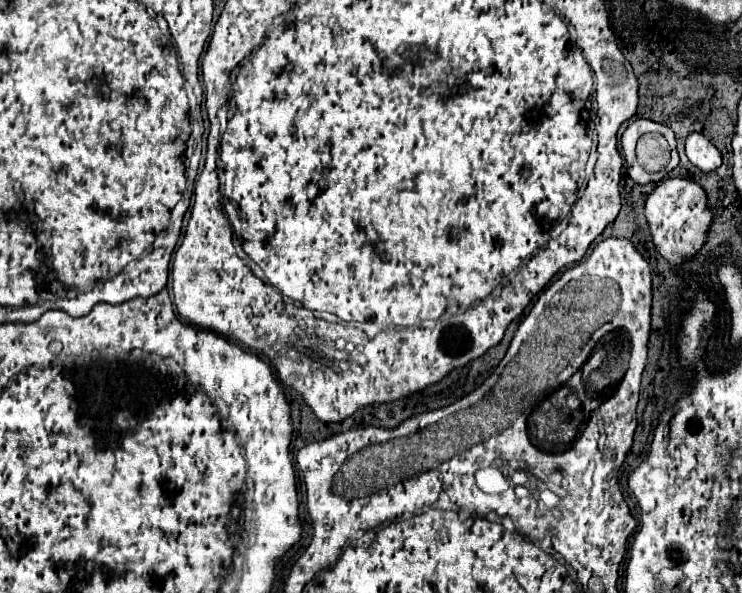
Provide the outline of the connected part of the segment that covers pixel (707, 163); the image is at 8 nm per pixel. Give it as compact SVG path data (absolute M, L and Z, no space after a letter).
M696 132L686 138L686 156L702 172L712 172L722 164L722 156L718 148L702 134L696 134Z

